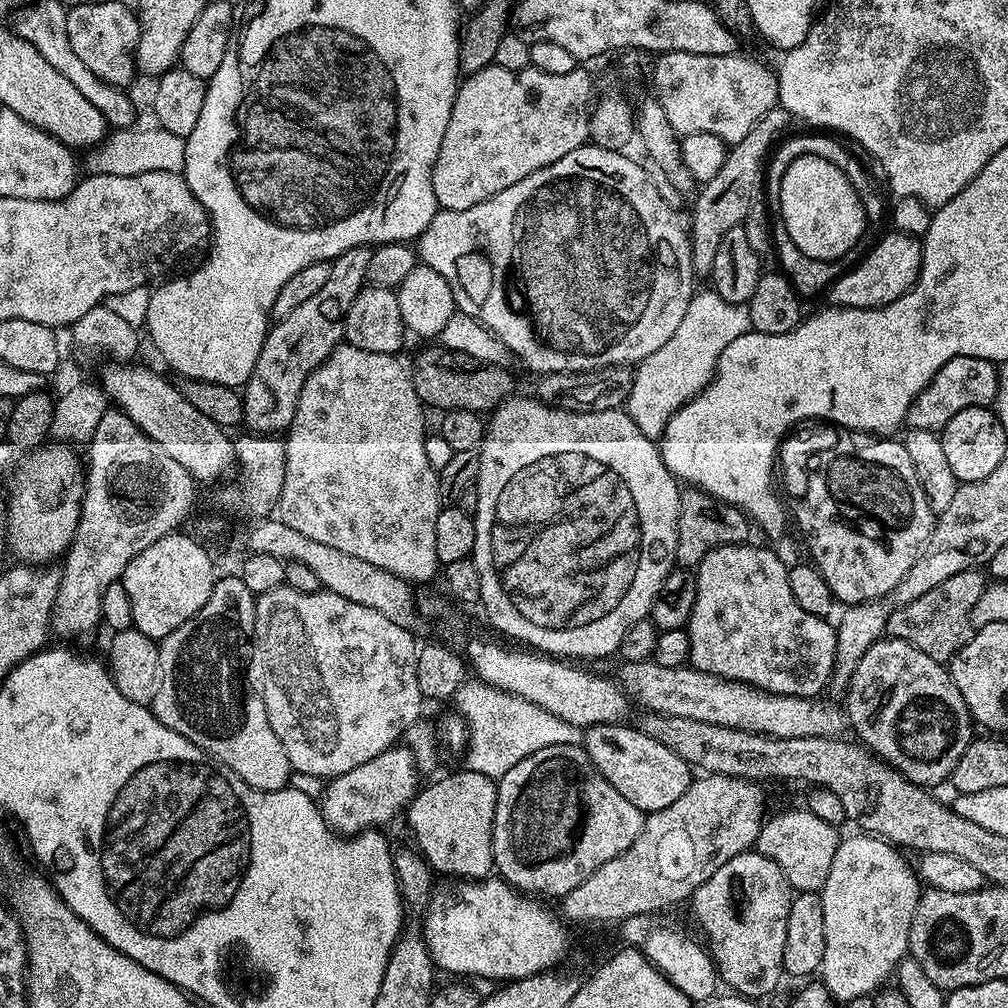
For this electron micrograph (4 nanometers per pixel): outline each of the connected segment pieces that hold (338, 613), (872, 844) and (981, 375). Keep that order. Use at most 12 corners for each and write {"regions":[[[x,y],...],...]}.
{"regions":[[[327,590],[256,596],[250,683],[293,772],[378,758],[418,643]],[[879,836],[841,839],[819,891],[819,975],[872,996],[922,891]],[[950,358],[908,408],[907,427],[943,433],[995,405],[998,368]]]}

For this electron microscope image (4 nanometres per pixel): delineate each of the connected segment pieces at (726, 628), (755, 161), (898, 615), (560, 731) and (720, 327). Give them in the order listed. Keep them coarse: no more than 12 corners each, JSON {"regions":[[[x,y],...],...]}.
{"regions":[[[752,542],[694,569],[691,667],[816,698],[836,630]],[[771,108],[695,193],[692,271],[711,273],[726,230],[743,225],[785,135]],[[983,571],[889,611],[887,635],[950,662],[970,642]],[[481,680],[454,697],[465,767],[495,780],[581,729]],[[693,295],[666,346],[634,368],[626,408],[659,441],[688,372],[751,326],[745,305]]]}

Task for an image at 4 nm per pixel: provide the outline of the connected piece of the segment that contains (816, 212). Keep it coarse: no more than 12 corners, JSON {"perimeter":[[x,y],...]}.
{"perimeter":[[826,158],[782,176],[778,219],[810,258],[866,236],[866,204]]}

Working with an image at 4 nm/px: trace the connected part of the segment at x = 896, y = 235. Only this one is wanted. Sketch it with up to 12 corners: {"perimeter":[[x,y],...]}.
{"perimeter":[[889,231],[833,281],[827,303],[885,308],[920,278],[923,243]]}

